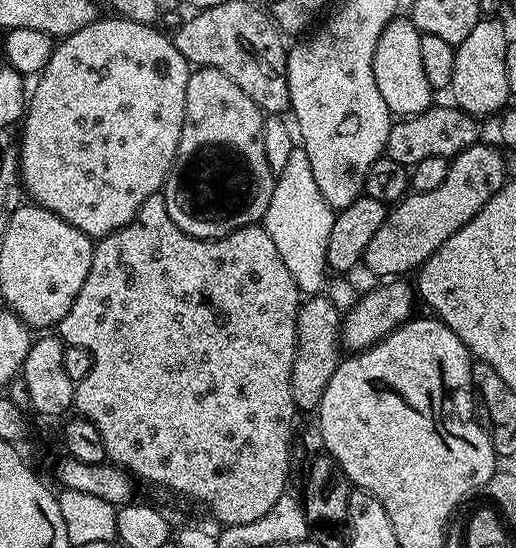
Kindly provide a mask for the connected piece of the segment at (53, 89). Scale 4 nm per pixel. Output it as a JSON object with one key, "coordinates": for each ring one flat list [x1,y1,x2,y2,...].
{"coordinates":[[119,16,108,17,110,18,97,17,95,22,86,24,86,28,67,35,61,41,64,43,60,42,55,47,46,68,41,70,35,79,36,87,31,87,26,115,22,120,24,136,22,142,18,144,20,176,27,197,35,205,54,212,93,240,105,238,107,234,112,234,118,228,125,226,138,212,138,208,142,208,145,200,163,191,164,182,172,170,172,161,176,159,178,140,182,136,182,124,186,112,186,84,190,73,190,64,184,59,182,52,178,52,178,48,167,33,164,35,162,31,156,30,155,25,136,23,134,20]]}

